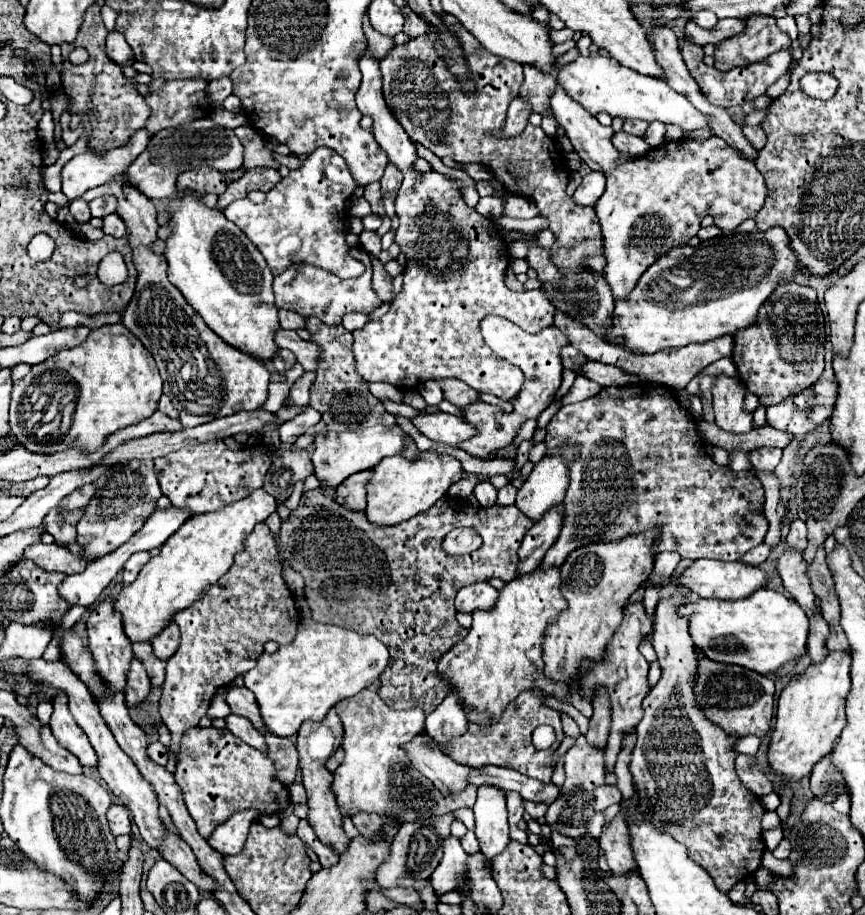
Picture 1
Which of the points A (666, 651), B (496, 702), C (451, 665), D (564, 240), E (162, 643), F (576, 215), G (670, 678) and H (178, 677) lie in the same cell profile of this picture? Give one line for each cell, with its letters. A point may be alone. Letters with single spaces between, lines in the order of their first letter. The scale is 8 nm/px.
A G
B C
D F
E
H

